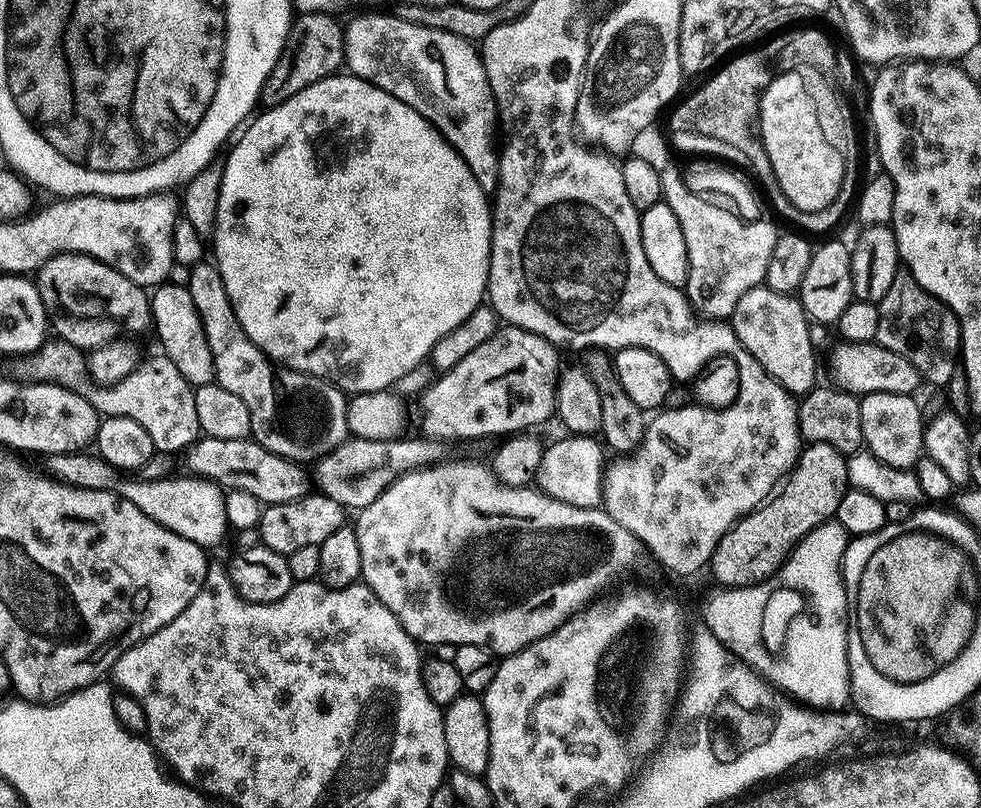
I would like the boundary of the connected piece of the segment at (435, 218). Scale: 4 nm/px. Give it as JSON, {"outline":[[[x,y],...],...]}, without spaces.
{"outline":[[[333,74],[322,78],[318,82],[306,86],[306,90],[298,90],[298,94],[292,95],[291,98],[286,98],[286,102],[278,102],[278,106],[274,106],[273,108],[264,108],[261,111],[261,116],[258,117],[259,115],[257,115],[235,137],[235,140],[237,139],[236,145],[234,145],[234,140],[231,147],[227,149],[227,152],[229,152],[224,160],[222,190],[218,194],[218,214],[216,215],[216,226],[214,229],[214,241],[216,240],[216,260],[214,260],[214,267],[220,272],[222,282],[226,286],[226,294],[230,298],[232,309],[242,326],[242,330],[248,335],[250,342],[254,342],[254,346],[258,346],[266,353],[269,360],[275,362],[277,365],[293,368],[311,376],[320,376],[323,380],[328,380],[332,384],[335,384],[345,394],[383,392],[391,389],[392,384],[398,382],[398,378],[402,378],[402,374],[414,370],[414,366],[425,363],[431,357],[434,342],[438,342],[438,338],[446,338],[446,334],[450,334],[450,330],[454,330],[454,326],[466,322],[466,318],[470,318],[470,314],[474,309],[481,307],[485,303],[486,293],[488,291],[490,254],[492,253],[492,210],[490,207],[489,193],[480,185],[478,178],[474,178],[470,166],[466,166],[466,162],[454,150],[454,146],[450,146],[447,138],[429,120],[422,118],[422,114],[418,114],[418,110],[406,106],[406,102],[394,98],[394,94],[386,94],[386,90],[382,90],[362,78],[351,74],[340,75]]]}

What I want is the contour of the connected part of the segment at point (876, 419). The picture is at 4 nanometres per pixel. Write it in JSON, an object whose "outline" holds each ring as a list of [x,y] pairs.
{"outline":[[[875,392],[859,397],[864,448],[895,468],[911,469],[924,452],[925,417],[920,417],[915,395]]]}

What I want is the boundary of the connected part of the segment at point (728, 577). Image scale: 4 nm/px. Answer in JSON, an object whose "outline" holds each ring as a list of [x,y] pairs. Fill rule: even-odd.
{"outline":[[[808,444],[775,495],[749,516],[737,520],[720,539],[710,561],[710,572],[716,575],[715,583],[726,588],[745,588],[777,575],[797,542],[810,530],[835,517],[838,502],[842,502],[849,487],[845,453],[834,450],[834,446]]]}

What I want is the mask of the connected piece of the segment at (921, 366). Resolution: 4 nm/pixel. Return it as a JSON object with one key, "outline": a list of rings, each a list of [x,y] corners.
{"outline":[[[906,270],[897,272],[878,307],[875,343],[886,346],[886,350],[892,350],[894,354],[902,354],[902,358],[914,365],[927,383],[929,380],[944,386],[950,382],[950,376],[958,366],[960,351],[960,323],[956,315],[941,300],[934,298],[934,294],[922,290]]]}

